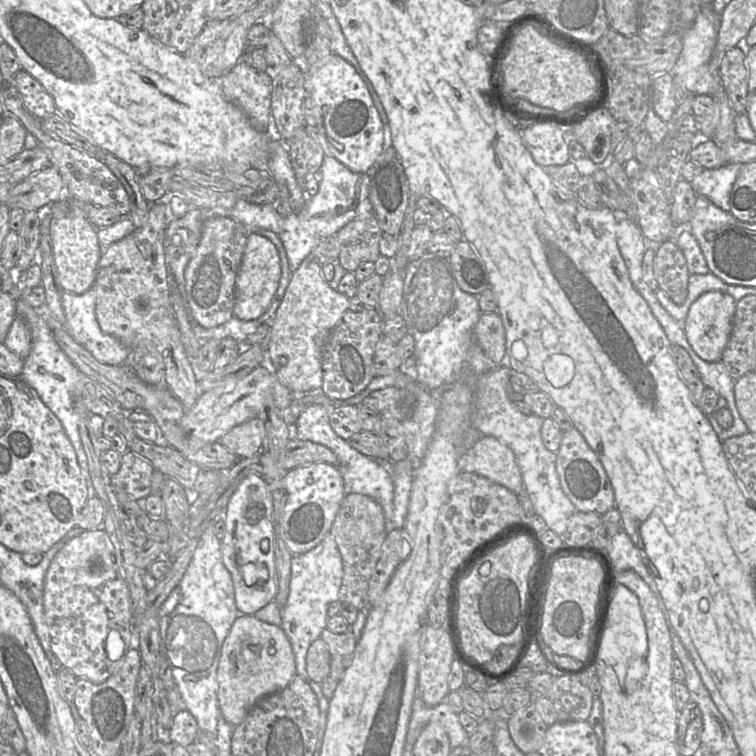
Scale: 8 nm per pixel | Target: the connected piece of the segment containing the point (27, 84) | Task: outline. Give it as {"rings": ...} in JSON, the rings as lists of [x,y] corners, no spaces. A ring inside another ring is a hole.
{"rings":[[[20,70],[14,79],[22,102],[32,115],[43,120],[57,112],[53,97],[29,73]]]}

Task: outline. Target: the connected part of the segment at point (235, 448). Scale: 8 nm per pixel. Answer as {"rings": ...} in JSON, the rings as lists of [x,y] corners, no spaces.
{"rings":[[[258,417],[233,427],[219,441],[239,458],[251,458],[262,448],[264,424]]]}

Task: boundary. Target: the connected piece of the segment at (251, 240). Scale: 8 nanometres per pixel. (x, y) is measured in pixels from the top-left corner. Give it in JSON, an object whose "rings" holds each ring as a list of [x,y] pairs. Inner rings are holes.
{"rings":[[[258,232],[250,233],[236,276],[233,315],[245,321],[255,320],[262,316],[275,296],[281,272],[280,256],[275,245]]]}

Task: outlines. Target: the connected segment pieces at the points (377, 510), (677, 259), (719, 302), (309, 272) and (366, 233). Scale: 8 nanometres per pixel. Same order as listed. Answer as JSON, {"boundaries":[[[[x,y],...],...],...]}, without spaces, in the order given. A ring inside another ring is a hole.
{"boundaries":[[[[347,494],[329,533],[335,539],[343,562],[343,578],[339,590],[339,600],[358,610],[370,608],[369,581],[381,557],[382,546],[387,536],[381,505],[373,498],[363,494]]],[[[667,240],[661,244],[649,244],[649,245],[655,245],[655,257],[654,257],[654,263],[653,263],[653,271],[654,271],[654,276],[658,283],[659,289],[664,291],[672,302],[674,302],[677,305],[681,305],[687,297],[688,279],[690,276],[688,272],[686,260],[685,260],[685,257],[682,251],[676,245],[674,240]]],[[[720,291],[706,292],[691,305],[683,329],[694,352],[704,361],[721,360],[732,331],[735,309],[736,301],[733,297]]],[[[312,256],[304,259],[292,273],[289,285],[274,316],[274,322],[266,341],[265,360],[261,363],[274,373],[279,382],[292,392],[305,392],[321,388],[322,347],[326,337],[349,310],[349,299],[332,289],[322,275],[322,265]]],[[[374,214],[346,224],[336,234],[341,266],[347,272],[354,273],[360,264],[376,262],[380,256],[379,242],[382,235]]]]}

